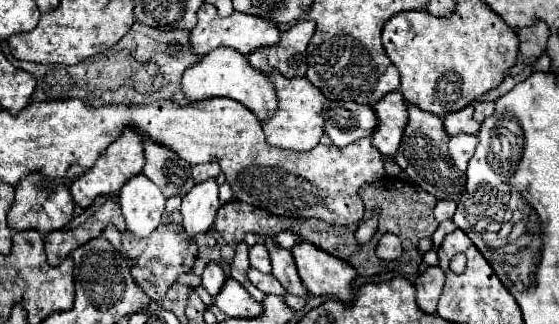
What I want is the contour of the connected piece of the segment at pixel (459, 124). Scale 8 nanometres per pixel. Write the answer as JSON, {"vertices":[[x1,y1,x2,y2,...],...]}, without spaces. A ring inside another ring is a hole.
{"vertices":[[473,105,457,111,457,113,449,113,443,119,443,125,447,129,449,135,459,135,459,133,473,133,477,135,481,129,481,123,473,119]]}

